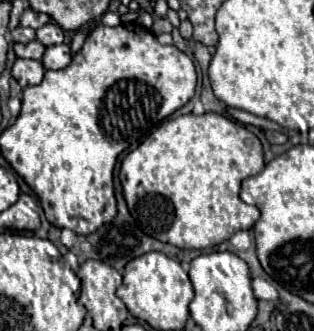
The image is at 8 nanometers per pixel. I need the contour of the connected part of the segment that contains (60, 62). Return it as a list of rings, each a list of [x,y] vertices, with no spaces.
[[[68,44],[50,46],[42,56],[42,64],[46,70],[64,70],[66,66],[70,66],[70,62],[72,62],[72,54]]]

